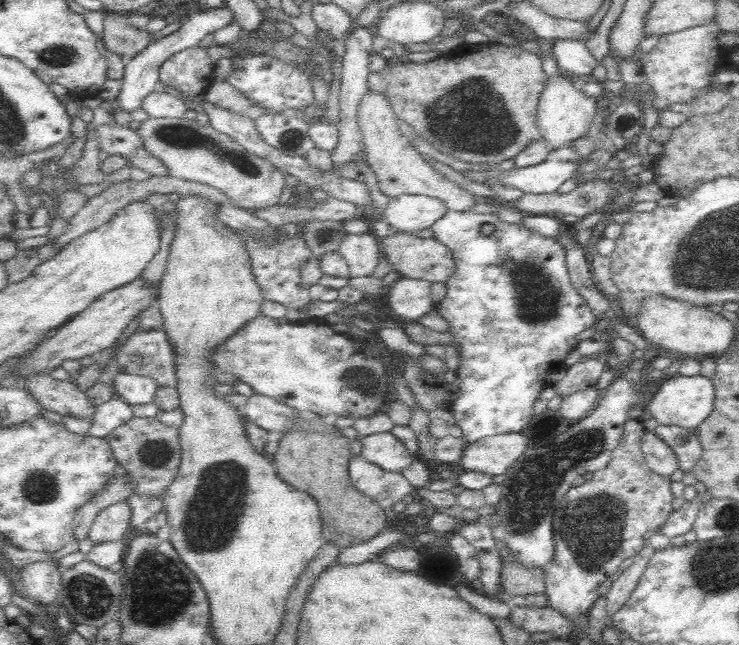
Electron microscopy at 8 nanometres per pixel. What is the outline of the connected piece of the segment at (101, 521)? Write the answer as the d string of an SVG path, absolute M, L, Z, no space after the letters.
M128 501L108 505L94 519L88 538L94 543L126 539L131 514L132 507Z

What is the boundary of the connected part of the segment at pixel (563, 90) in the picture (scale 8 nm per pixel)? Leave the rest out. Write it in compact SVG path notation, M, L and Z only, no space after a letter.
M561 75L557 78L548 77L546 88L542 90L537 108L537 130L540 138L546 139L552 146L550 153L570 147L576 140L586 137L596 115L596 101L588 98L583 90L578 90Z

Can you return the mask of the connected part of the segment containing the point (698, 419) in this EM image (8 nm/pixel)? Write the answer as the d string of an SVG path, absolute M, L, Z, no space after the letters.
M679 376L665 378L659 389L651 390L644 408L648 417L662 426L679 426L688 430L696 430L699 424L707 420L714 408L715 388L711 378L706 376Z

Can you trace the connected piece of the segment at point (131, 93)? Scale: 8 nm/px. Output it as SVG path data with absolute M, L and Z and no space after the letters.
M225 4L220 8L200 9L183 19L182 25L177 31L154 40L142 52L138 52L136 56L125 64L123 77L121 78L121 91L116 99L110 101L112 116L118 109L131 113L141 108L144 98L158 88L160 66L165 60L168 60L174 53L180 52L182 49L195 47L204 36L208 36L210 32L216 32L216 30L220 30L220 28L224 28L232 22L235 23L234 13Z

